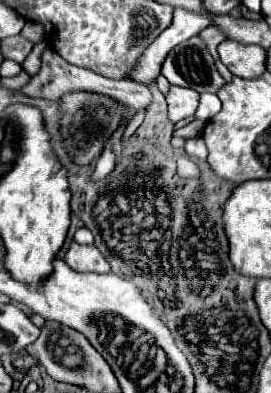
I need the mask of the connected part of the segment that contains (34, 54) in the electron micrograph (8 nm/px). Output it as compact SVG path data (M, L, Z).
M39 42L39 44L35 44L35 48L31 50L31 54L25 58L25 62L23 62L23 70L29 74L29 76L33 76L33 74L37 74L39 72L39 68L41 68L41 52L45 50L45 42Z

